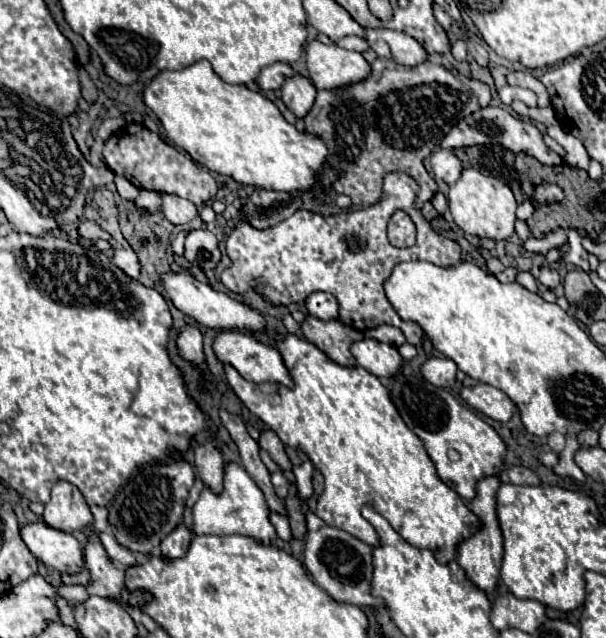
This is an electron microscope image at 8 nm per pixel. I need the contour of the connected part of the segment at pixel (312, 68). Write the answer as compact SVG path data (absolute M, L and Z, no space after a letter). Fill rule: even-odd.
M312 40L306 46L306 66L312 84L318 90L348 86L370 74L370 64L360 52L350 52L336 44L322 44L318 40Z

